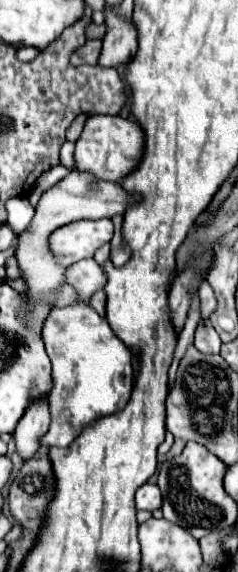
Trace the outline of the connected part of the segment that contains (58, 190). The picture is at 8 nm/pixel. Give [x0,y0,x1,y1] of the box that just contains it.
[17,171,131,319]

